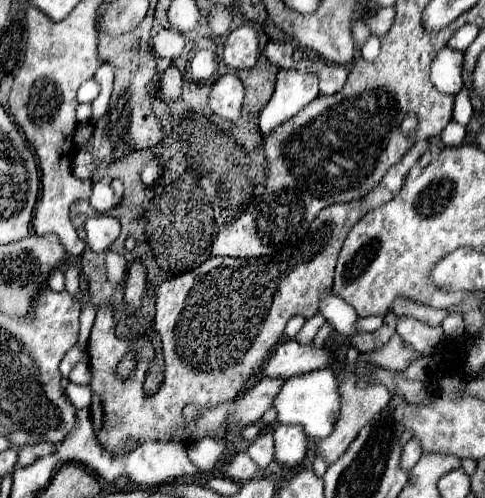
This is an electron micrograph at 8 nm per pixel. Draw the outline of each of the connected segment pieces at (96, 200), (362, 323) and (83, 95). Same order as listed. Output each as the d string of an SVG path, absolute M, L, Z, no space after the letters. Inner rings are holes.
M103 181L93 183L93 193L91 193L89 203L91 203L91 207L97 209L99 213L107 213L107 211L113 209L113 205L115 205L113 189L111 189L107 183L103 183Z
M387 314L360 318L354 334L373 333L373 331L377 331L377 329L383 325L383 319L386 315Z
M94 79L88 80L82 84L78 90L77 100L79 104L89 103L93 101L99 94L99 91L100 88L98 86L98 83Z

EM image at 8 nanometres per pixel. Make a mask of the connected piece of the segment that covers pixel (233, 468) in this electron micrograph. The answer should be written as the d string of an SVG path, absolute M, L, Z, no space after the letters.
M235 453L235 455L227 461L227 465L223 467L223 471L225 471L227 477L231 477L231 479L235 479L235 481L247 481L247 479L251 479L259 469L257 469L255 461L253 461L247 453Z

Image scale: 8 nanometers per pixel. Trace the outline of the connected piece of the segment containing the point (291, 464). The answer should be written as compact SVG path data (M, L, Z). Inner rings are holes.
M279 425L273 433L275 437L275 463L279 471L291 471L307 455L309 441L297 425Z

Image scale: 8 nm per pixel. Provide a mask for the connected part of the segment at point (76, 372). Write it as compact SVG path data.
M81 359L73 371L71 371L71 381L77 383L77 385L89 385L91 381L91 369L89 369L89 359Z

